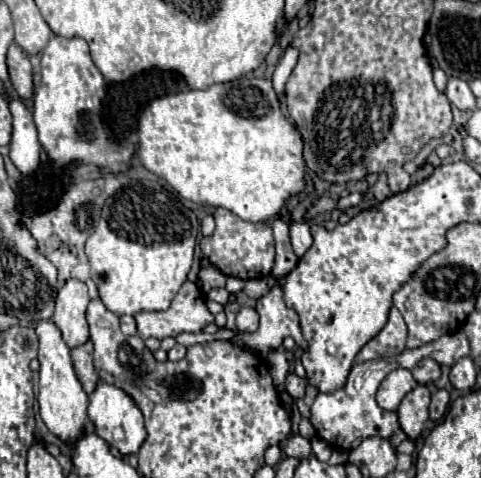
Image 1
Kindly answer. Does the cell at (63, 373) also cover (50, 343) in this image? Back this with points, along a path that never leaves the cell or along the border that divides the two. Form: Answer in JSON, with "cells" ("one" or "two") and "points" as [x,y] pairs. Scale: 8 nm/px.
{"cells":"one","points":[[60,364]]}

